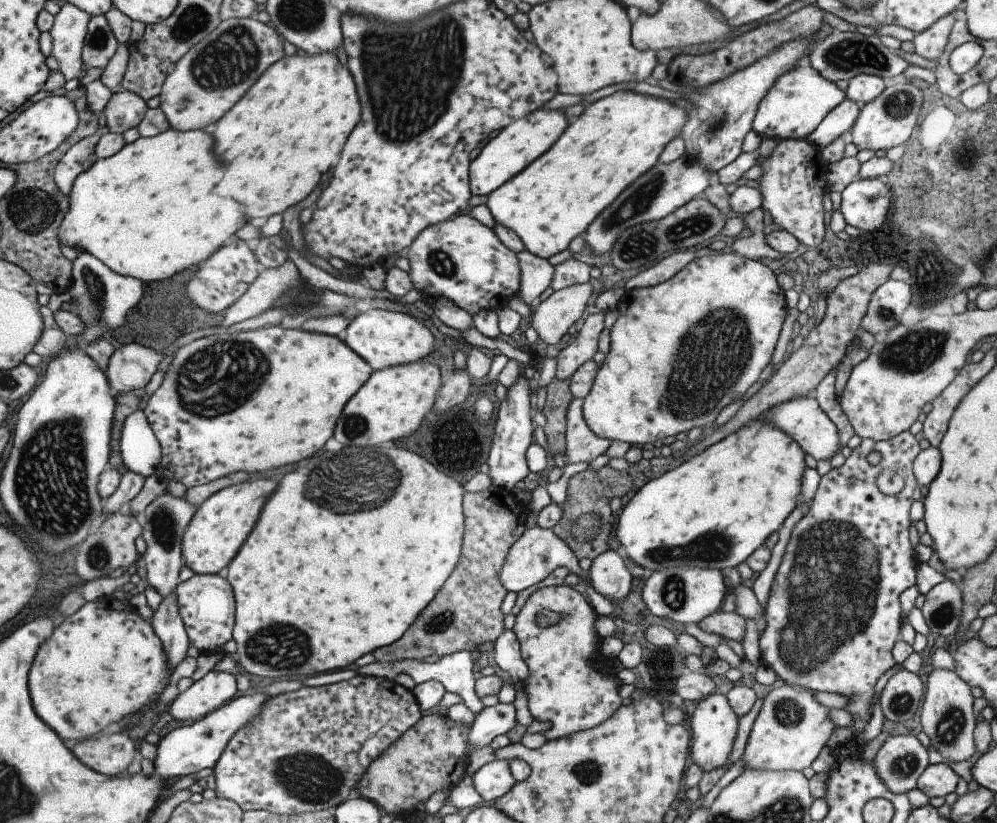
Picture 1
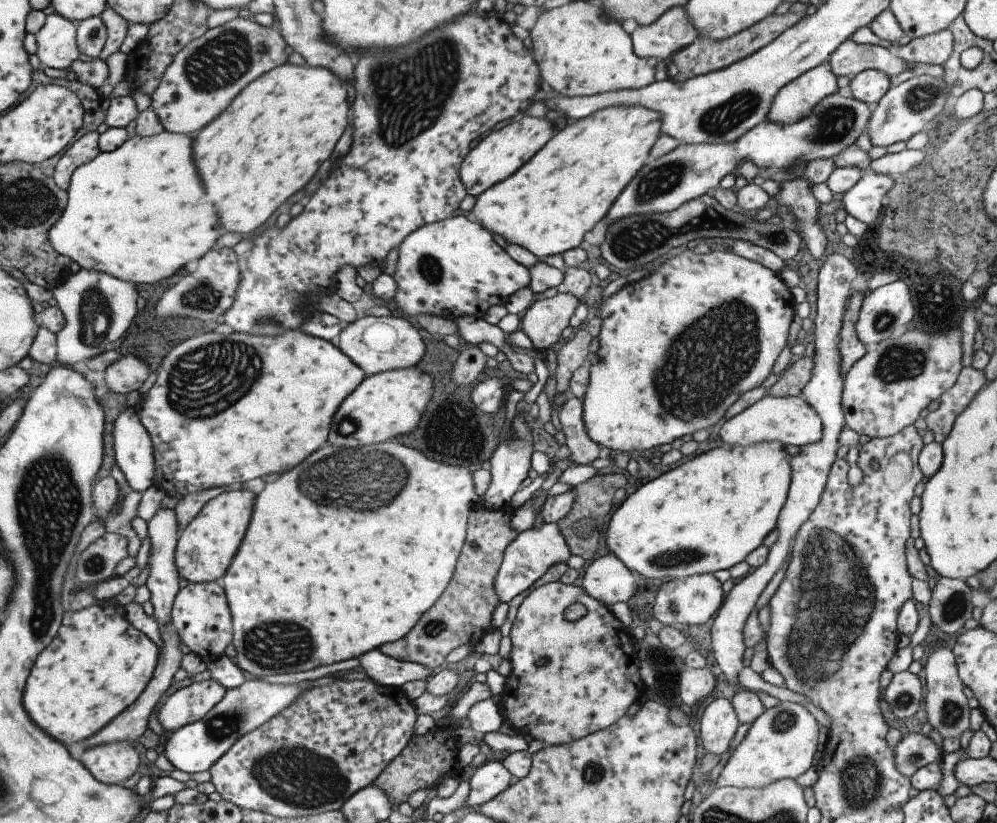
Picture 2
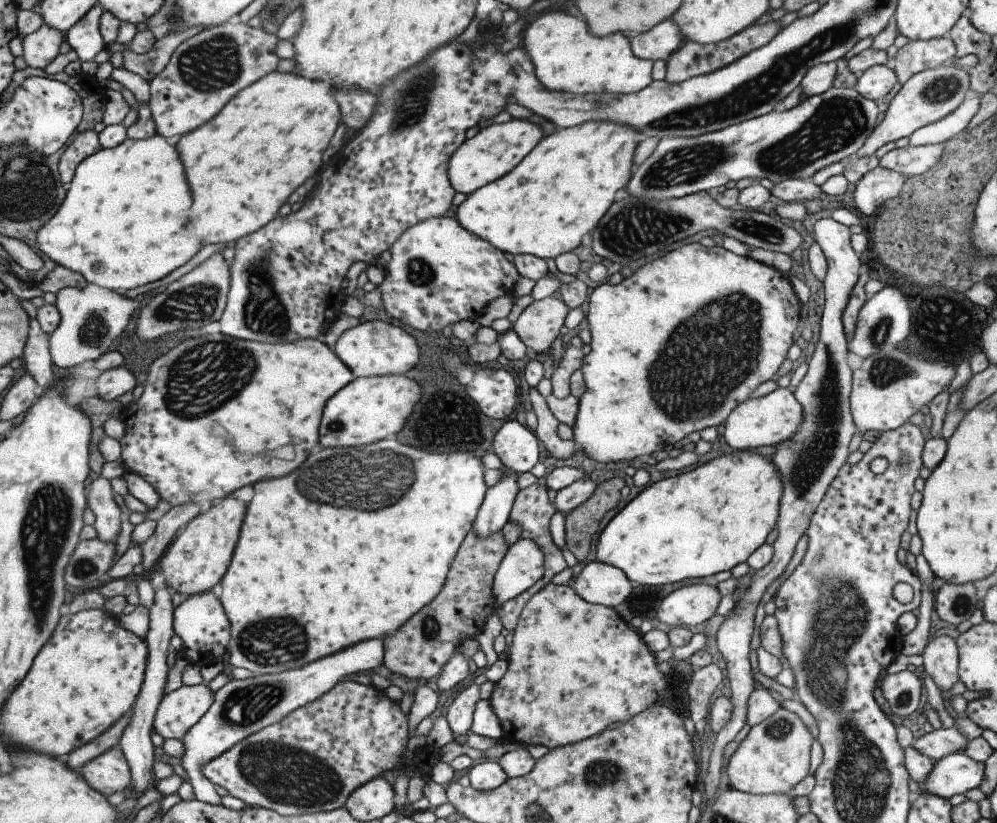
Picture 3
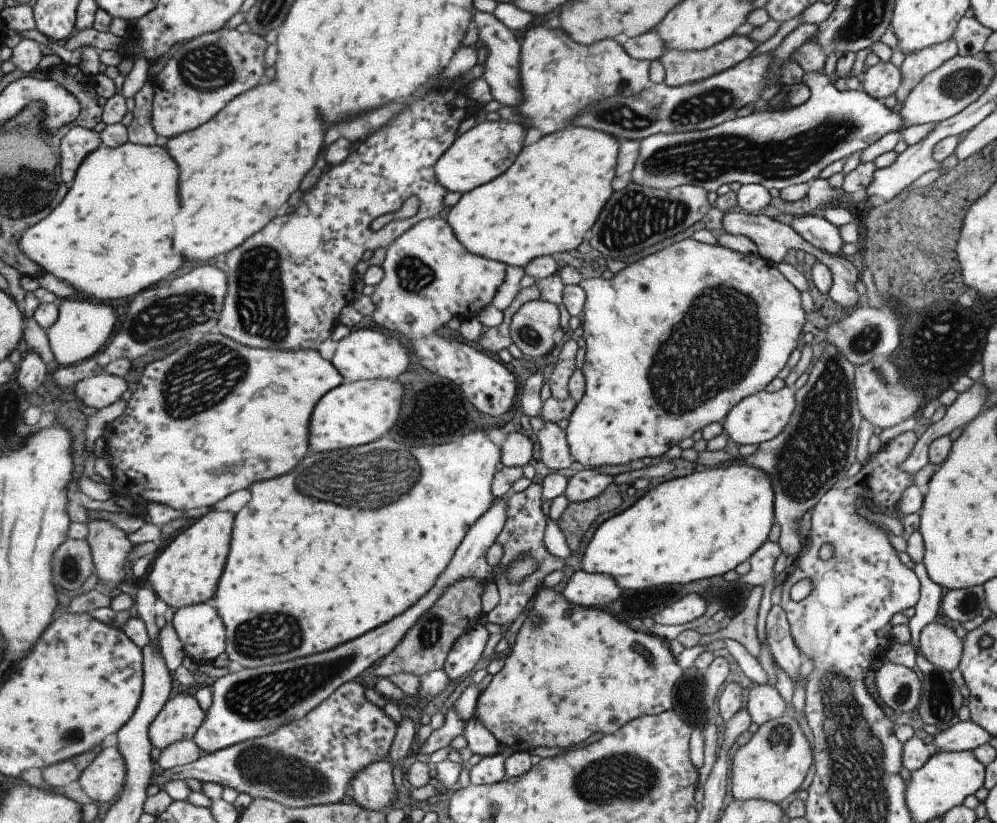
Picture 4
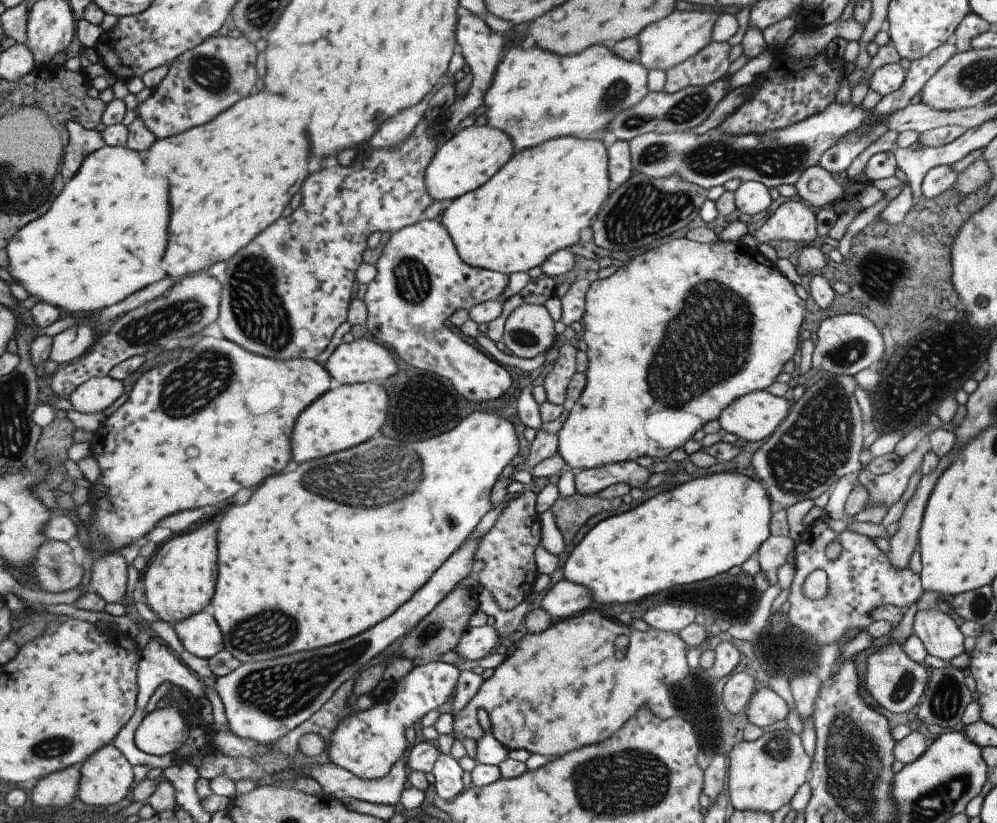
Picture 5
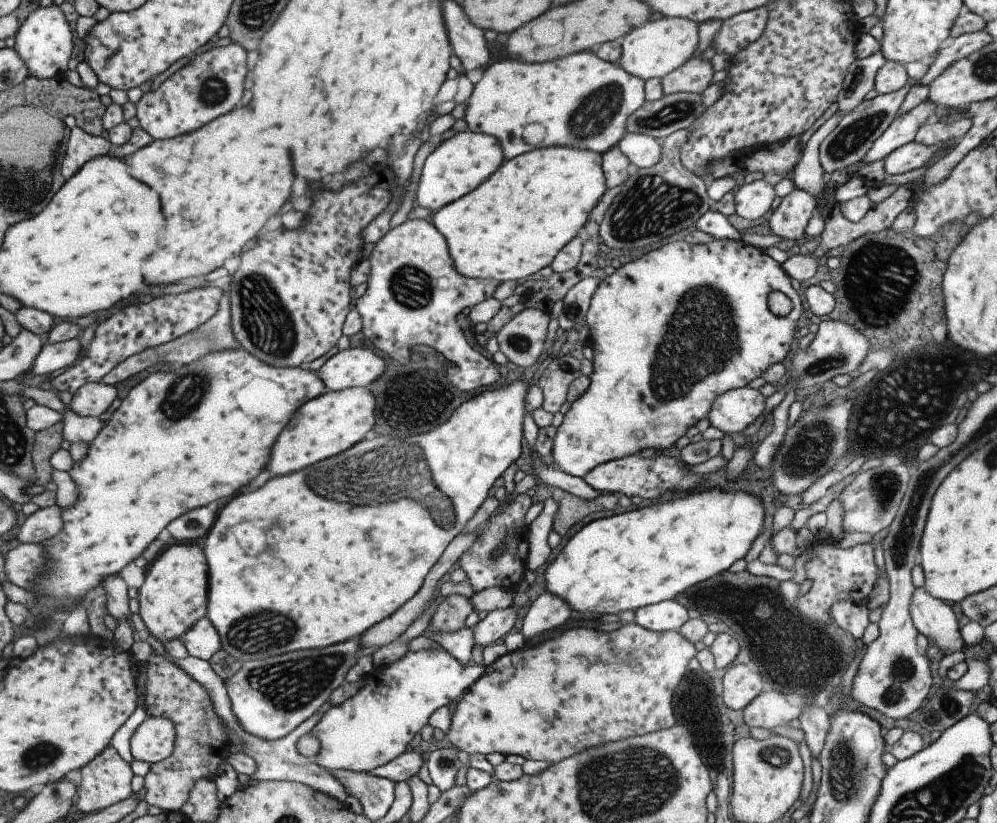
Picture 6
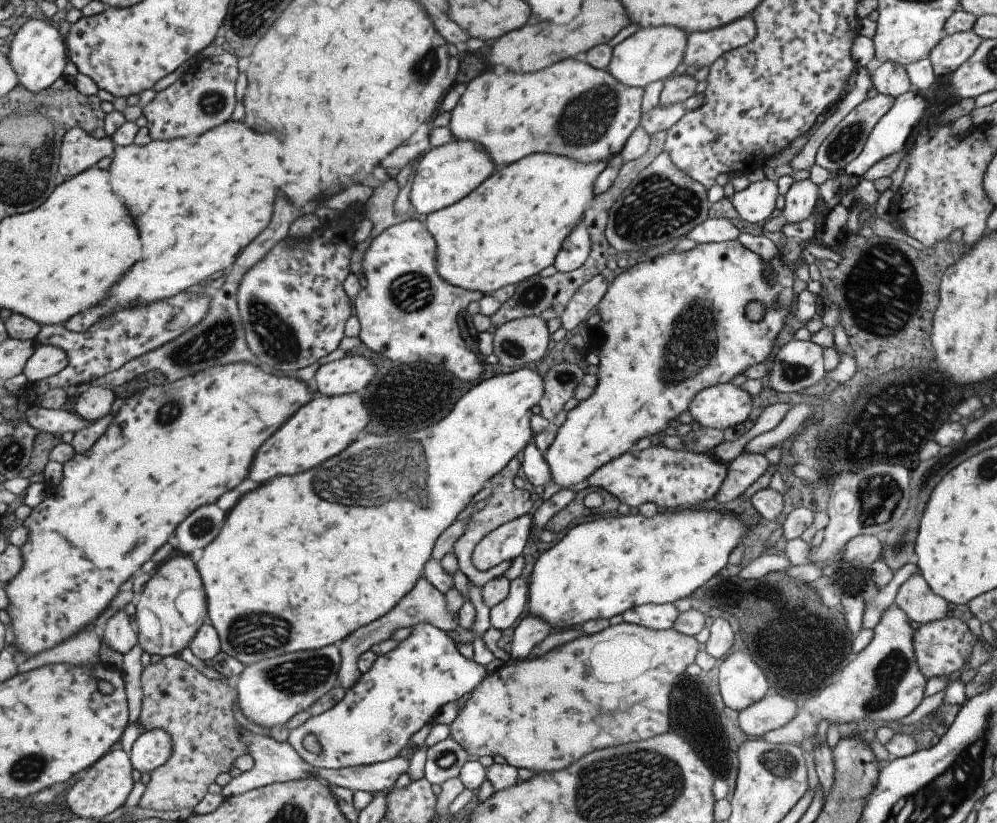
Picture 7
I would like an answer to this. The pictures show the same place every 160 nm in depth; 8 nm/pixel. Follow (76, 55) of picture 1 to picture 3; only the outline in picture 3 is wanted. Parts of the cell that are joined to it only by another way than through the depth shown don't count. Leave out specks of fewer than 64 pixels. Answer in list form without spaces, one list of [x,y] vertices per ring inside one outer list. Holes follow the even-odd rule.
[[[43,23],[36,31],[23,36],[23,60],[31,68],[44,69],[59,53],[64,34]]]

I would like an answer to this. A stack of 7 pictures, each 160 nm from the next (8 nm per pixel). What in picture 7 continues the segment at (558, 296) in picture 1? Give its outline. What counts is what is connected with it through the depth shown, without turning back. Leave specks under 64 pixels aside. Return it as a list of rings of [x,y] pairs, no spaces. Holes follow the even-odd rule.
[[[541,317],[513,319],[493,332],[492,353],[501,366],[533,367],[544,356],[550,333]]]

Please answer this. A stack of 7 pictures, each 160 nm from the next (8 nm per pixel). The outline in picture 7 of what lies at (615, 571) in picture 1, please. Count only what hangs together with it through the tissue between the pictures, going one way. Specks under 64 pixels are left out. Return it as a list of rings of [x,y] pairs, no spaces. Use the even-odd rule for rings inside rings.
[[[529,613],[513,630],[511,636],[511,649],[508,652],[513,660],[525,659],[531,648],[539,644],[551,630],[550,624],[540,616]]]

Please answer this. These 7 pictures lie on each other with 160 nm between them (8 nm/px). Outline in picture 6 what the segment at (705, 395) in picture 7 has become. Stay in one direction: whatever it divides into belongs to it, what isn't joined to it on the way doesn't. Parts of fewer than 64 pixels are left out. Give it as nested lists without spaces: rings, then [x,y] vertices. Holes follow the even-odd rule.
[[[749,387],[729,389],[713,401],[707,413],[710,426],[737,438],[763,412],[765,397]]]

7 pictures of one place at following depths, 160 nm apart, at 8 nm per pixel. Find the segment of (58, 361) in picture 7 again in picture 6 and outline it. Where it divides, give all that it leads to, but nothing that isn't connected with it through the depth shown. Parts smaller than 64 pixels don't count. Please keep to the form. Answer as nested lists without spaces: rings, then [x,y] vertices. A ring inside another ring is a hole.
[[[78,338],[55,344],[45,343],[29,368],[30,375],[51,374],[69,366],[77,358],[79,350]]]

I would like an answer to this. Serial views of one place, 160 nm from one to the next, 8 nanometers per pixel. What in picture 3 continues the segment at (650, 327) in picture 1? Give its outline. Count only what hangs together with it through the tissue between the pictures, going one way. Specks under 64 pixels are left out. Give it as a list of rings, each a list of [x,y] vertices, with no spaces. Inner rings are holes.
[[[690,243],[668,252],[661,258],[645,264],[645,266],[641,266],[629,278],[623,278],[620,284],[610,286],[606,283],[597,286],[586,300],[591,349],[582,358],[579,368],[582,372],[584,388],[577,397],[578,409],[574,425],[571,428],[572,439],[576,442],[577,447],[582,448],[585,456],[593,459],[597,465],[607,463],[615,466],[618,462],[626,464],[627,461],[633,460],[637,456],[648,456],[652,452],[662,450],[664,444],[677,442],[690,432],[703,430],[706,426],[715,427],[721,424],[733,408],[749,399],[749,394],[759,384],[763,384],[769,379],[775,379],[777,368],[786,358],[787,349],[795,340],[793,330],[795,330],[800,319],[801,303],[791,289],[788,279],[786,275],[784,276],[766,264],[751,260],[747,256],[737,256],[727,252],[723,247],[716,245],[704,247],[700,243]],[[721,362],[751,362],[751,364],[729,366],[729,364],[721,364]]]

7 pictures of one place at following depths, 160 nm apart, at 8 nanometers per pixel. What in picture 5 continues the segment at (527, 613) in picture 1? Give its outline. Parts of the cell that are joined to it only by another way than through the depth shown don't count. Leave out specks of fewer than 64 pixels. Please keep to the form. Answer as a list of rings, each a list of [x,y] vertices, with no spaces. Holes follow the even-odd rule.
[[[594,607],[578,615],[552,622],[543,632],[525,633],[517,648],[506,656],[492,675],[483,680],[473,698],[452,716],[453,734],[458,740],[469,737],[476,741],[483,736],[475,713],[485,710],[493,738],[507,750],[527,750],[530,754],[561,756],[569,750],[601,742],[609,738],[639,706],[647,705],[656,717],[663,720],[675,716],[669,701],[669,690],[690,668],[685,662],[686,644],[674,632],[650,629],[642,632],[618,620],[600,616]],[[627,636],[627,654],[617,658],[615,638]]]

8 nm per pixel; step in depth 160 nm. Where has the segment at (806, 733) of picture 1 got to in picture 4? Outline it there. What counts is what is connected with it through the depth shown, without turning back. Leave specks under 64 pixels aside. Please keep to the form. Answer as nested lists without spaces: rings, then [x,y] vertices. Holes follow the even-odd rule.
[[[784,712],[773,720],[765,721],[746,744],[737,748],[731,758],[733,799],[765,799],[777,804],[798,790],[811,760],[809,743],[789,714]]]

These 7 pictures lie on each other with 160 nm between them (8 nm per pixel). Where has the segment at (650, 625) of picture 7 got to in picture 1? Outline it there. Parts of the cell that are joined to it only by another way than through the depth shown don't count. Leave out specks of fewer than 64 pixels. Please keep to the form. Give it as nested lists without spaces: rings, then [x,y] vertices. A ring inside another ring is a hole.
[[[665,567],[654,570],[644,580],[642,600],[649,612],[659,618],[667,618],[679,624],[695,624],[708,614],[721,608],[725,596],[724,571],[689,567]]]

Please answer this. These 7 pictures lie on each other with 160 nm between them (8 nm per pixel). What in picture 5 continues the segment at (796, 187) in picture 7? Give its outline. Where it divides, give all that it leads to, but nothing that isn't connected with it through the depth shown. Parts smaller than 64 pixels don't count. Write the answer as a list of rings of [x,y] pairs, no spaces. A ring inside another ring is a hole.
[[[785,201],[750,235],[758,244],[771,240],[791,240],[803,244],[813,242],[818,237],[816,216],[803,202]]]

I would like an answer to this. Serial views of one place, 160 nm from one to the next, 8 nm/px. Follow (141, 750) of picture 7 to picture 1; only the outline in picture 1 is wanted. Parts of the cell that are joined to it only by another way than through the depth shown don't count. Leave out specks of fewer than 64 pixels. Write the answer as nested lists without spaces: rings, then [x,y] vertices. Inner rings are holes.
[[[209,671],[184,692],[180,692],[168,710],[175,720],[196,720],[229,702],[237,692],[235,675]]]

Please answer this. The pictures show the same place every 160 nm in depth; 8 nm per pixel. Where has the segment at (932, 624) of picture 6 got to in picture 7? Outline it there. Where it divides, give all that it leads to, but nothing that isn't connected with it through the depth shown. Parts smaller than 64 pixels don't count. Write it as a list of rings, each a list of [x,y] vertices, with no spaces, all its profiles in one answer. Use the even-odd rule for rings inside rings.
[[[920,574],[910,576],[898,589],[893,605],[897,605],[909,620],[922,625],[949,615],[949,603],[933,594]]]

